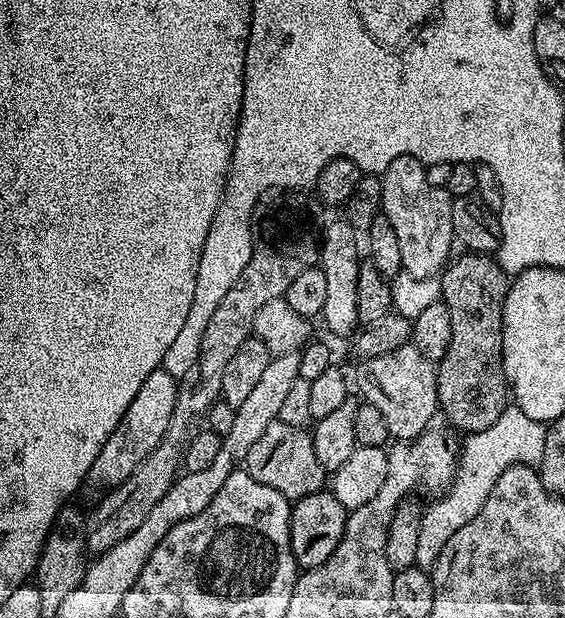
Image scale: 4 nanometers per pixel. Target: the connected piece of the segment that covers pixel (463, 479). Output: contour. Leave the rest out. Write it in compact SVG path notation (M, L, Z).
M510 405L502 413L502 417L498 417L498 421L494 421L494 425L490 425L490 429L473 431L465 438L468 440L465 441L464 447L462 443L459 448L456 475L452 479L452 484L437 498L440 499L437 503L423 508L418 529L418 553L415 566L425 569L436 566L446 541L450 541L450 537L454 537L454 533L458 533L458 529L462 529L462 525L466 525L466 521L474 521L478 509L482 509L482 505L486 505L486 497L490 497L490 489L494 489L494 483L498 481L498 477L502 477L502 473L506 473L506 469L510 469L515 463L539 465L544 456L547 432L548 428L545 424L534 421L534 417L526 417L526 413L522 413L520 407Z

